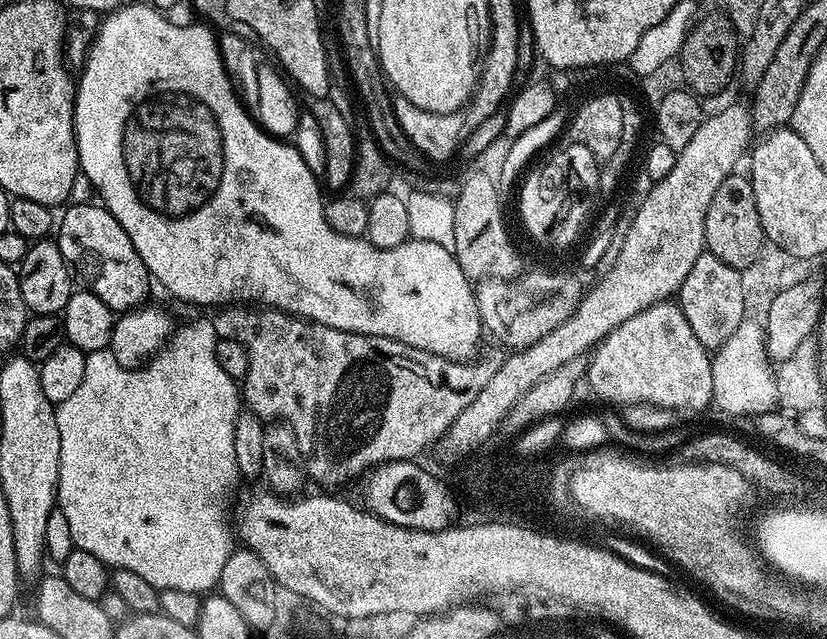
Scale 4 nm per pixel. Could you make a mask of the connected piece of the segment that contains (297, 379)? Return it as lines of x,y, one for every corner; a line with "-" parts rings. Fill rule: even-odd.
224,306
217,312
220,312
214,316
217,337
243,344
248,352
249,370
242,379
243,403
264,422
287,422
294,426
300,438
308,432
307,422
300,419
312,412
312,428
320,444
309,446
306,472
325,484
328,487
325,489
344,484
351,476
363,477
388,461
418,457
427,444
432,446
440,440
465,406
464,380
456,369
459,367
444,356
390,338
315,324
278,308

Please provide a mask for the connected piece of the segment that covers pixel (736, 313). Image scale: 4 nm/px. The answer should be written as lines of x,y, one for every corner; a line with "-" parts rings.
704,250
679,288
678,303
686,322
690,322
690,330
694,330
694,338
698,338
705,350
725,347
737,335
740,319
746,313
740,269
732,268
714,253

